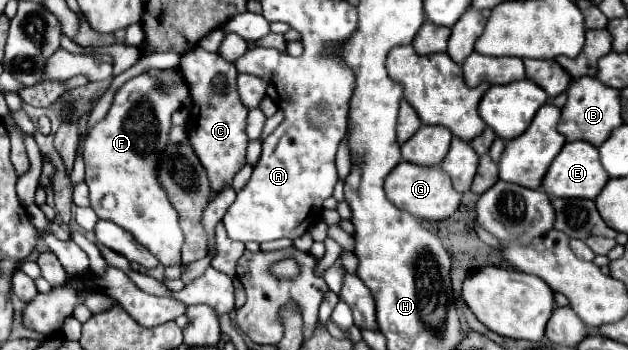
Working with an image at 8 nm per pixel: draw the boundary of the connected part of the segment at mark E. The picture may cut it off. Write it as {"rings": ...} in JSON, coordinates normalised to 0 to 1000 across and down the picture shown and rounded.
{"rings":[[[906,403],[896,414],[893,437],[884,449],[881,471],[874,477],[874,489],[865,511],[865,546],[874,563],[947,569],[967,517],[970,517],[970,494],[960,483],[960,471],[954,460],[951,420],[935,403]]]}

